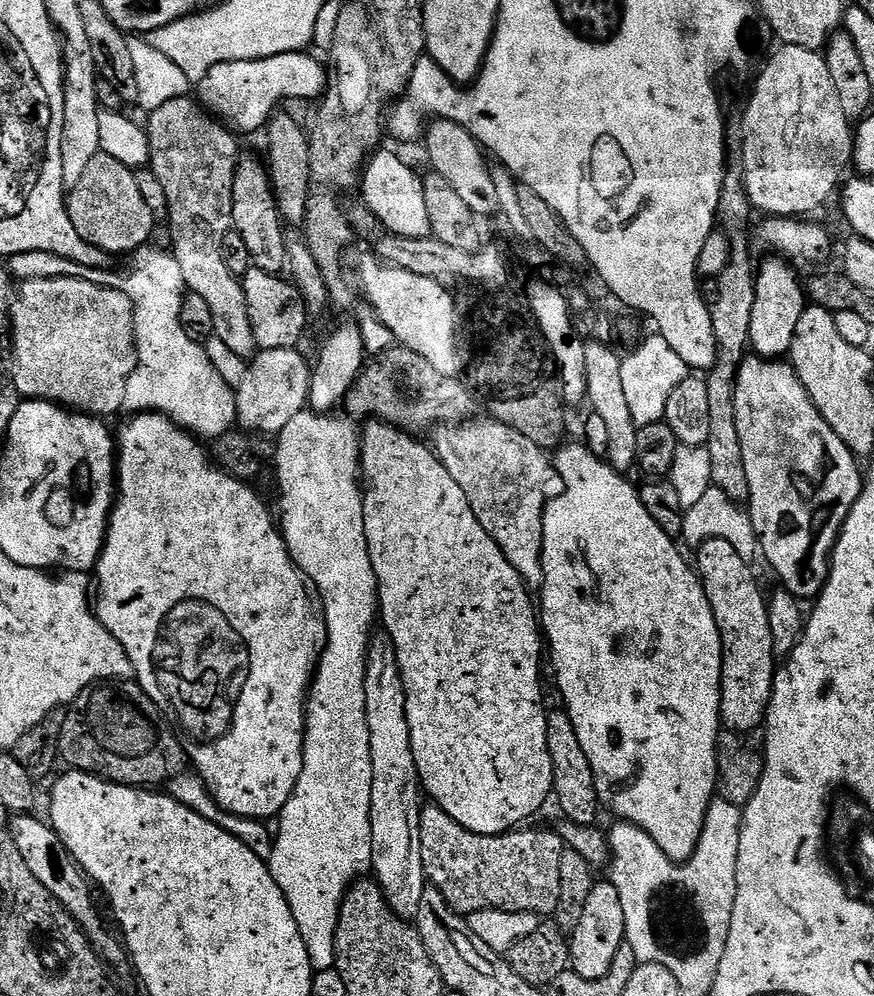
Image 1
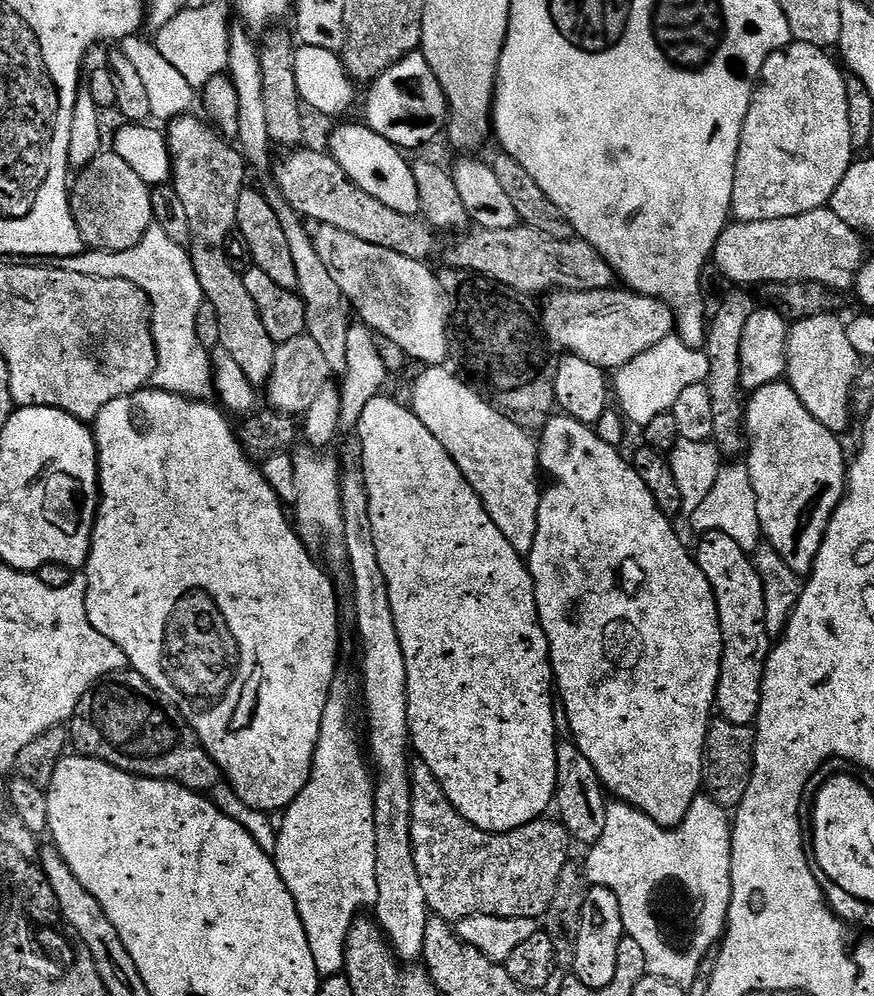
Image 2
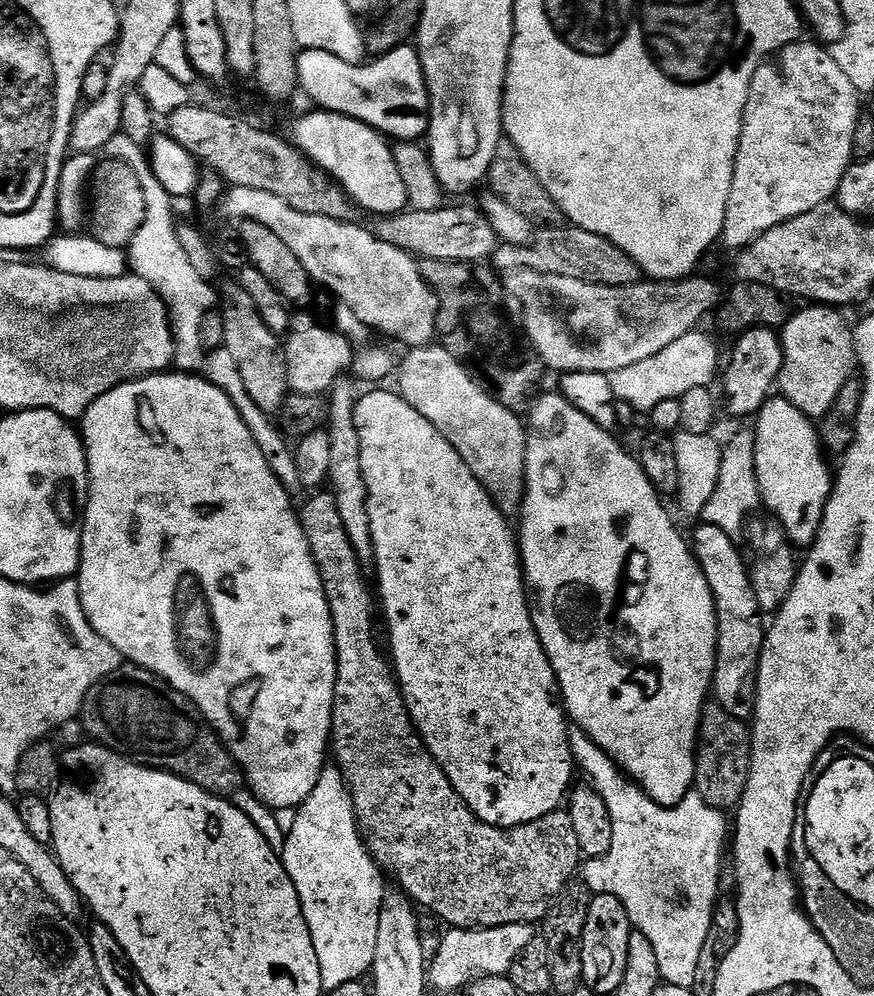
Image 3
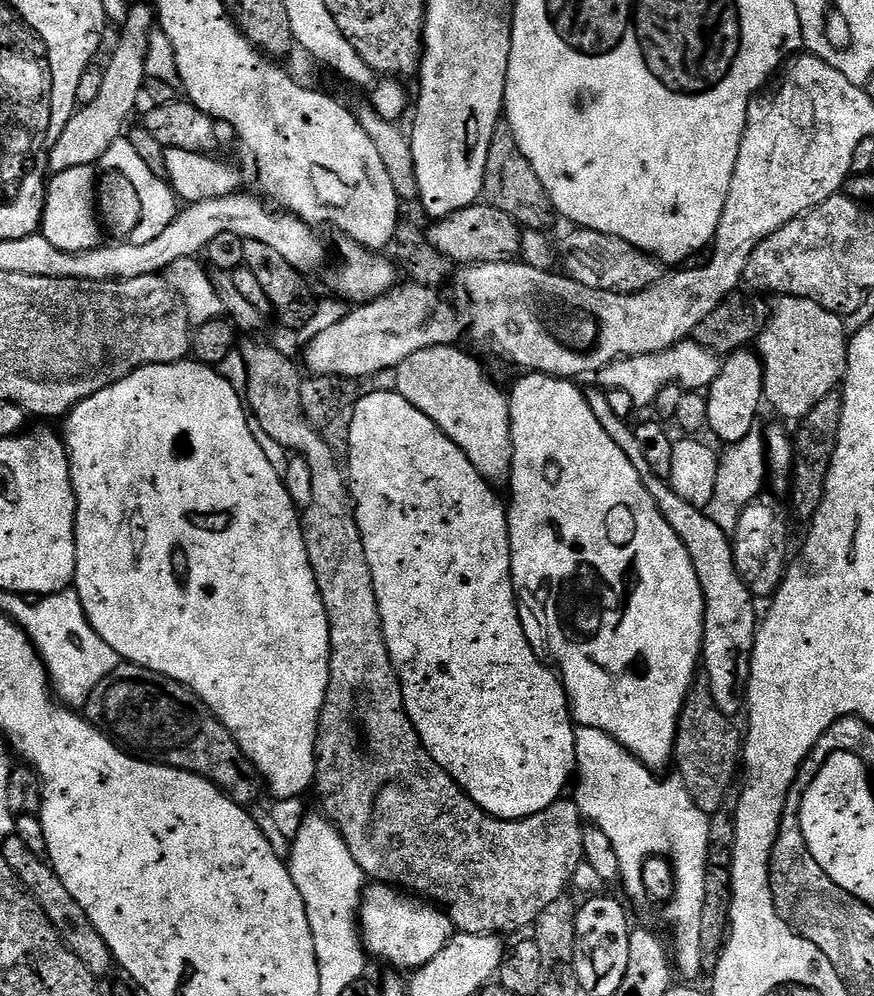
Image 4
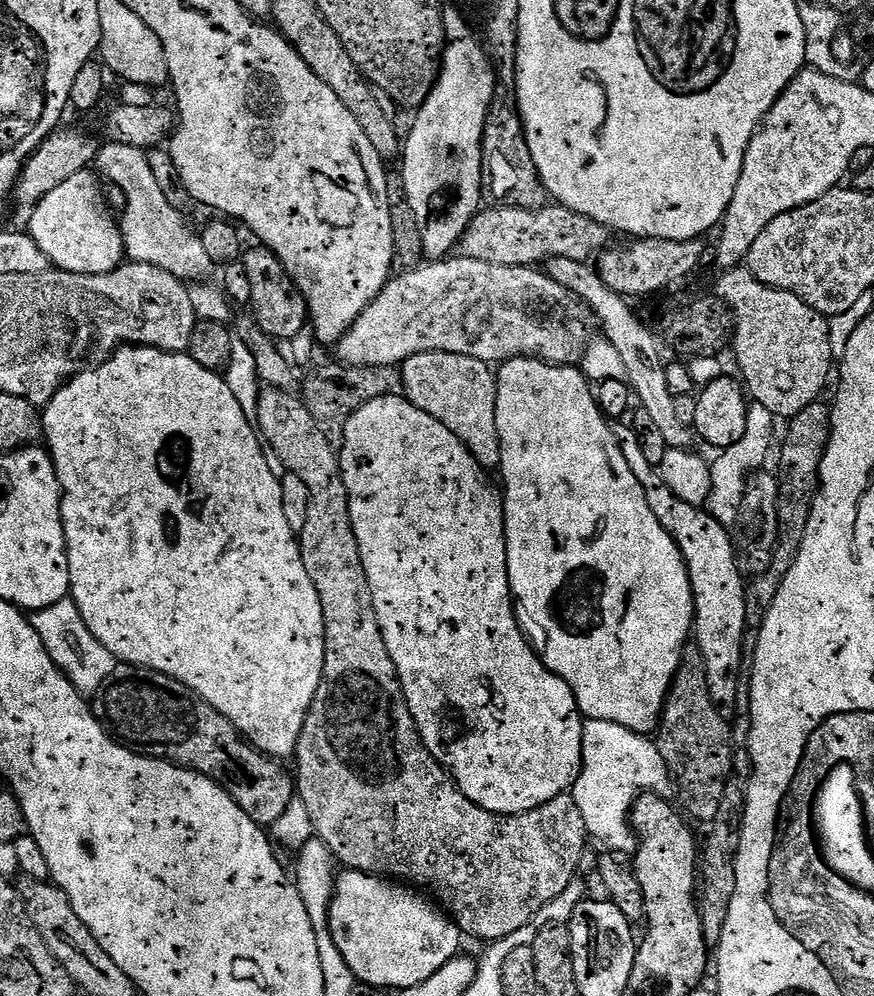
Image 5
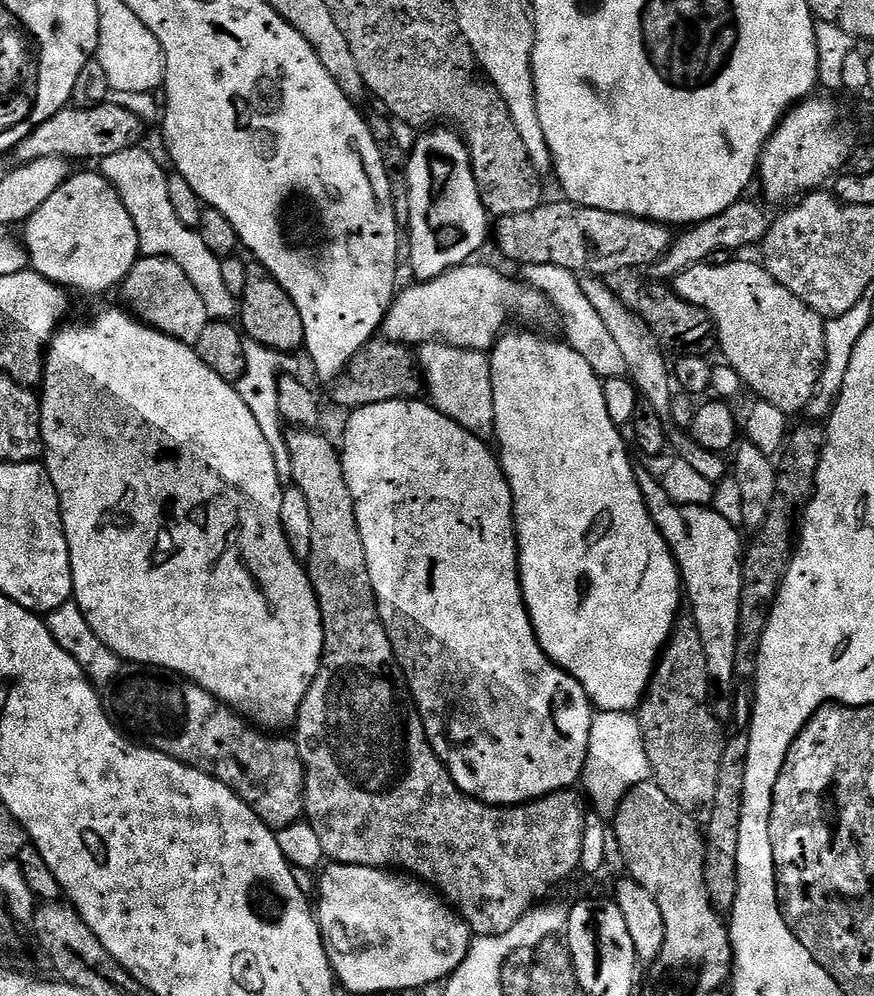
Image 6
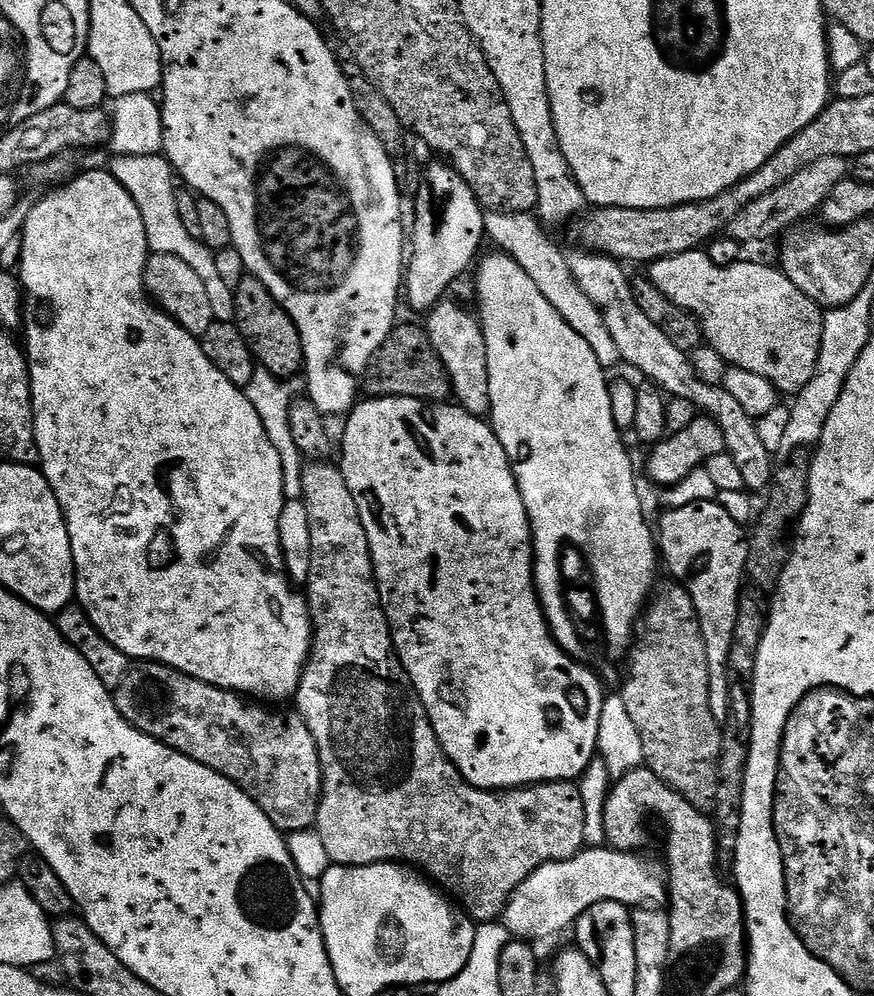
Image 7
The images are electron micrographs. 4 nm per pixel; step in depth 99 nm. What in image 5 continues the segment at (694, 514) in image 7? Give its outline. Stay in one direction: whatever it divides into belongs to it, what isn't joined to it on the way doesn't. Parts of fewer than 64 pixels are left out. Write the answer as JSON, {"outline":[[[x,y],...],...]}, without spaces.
{"outline":[[[627,423],[615,425],[616,441],[620,443],[626,462],[630,462],[630,470],[634,470],[634,478],[642,486],[646,494],[646,502],[662,522],[662,526],[674,538],[680,547],[682,558],[688,567],[692,593],[696,603],[696,619],[694,621],[694,644],[699,648],[706,662],[706,678],[710,686],[710,698],[722,714],[722,718],[731,721],[735,714],[737,702],[738,674],[742,667],[743,646],[746,633],[749,631],[746,622],[746,587],[745,577],[736,565],[736,548],[730,537],[729,529],[722,527],[704,508],[690,506],[690,502],[682,502],[665,486],[660,477],[659,467],[646,462],[646,453],[640,445],[637,429],[627,428]]]}

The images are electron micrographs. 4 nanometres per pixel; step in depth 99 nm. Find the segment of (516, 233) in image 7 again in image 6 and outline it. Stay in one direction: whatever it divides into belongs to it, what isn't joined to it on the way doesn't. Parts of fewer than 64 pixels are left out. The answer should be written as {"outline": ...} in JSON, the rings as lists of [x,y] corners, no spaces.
{"outline":[[[526,264],[523,265],[522,272],[524,283],[543,292],[544,297],[550,301],[558,320],[560,316],[564,323],[563,339],[574,350],[578,350],[582,358],[586,358],[590,370],[594,370],[604,380],[625,375],[626,362],[622,359],[622,353],[610,335],[610,330],[606,330],[602,314],[598,314],[598,310],[590,306],[590,298],[586,298],[577,273],[553,264]]]}

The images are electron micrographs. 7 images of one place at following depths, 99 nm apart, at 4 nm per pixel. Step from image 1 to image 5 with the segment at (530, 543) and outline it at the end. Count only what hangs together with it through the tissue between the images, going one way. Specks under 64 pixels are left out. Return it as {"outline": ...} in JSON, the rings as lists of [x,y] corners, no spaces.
{"outline":[[[445,352],[414,354],[402,365],[403,395],[418,410],[426,410],[446,430],[458,434],[485,470],[500,466],[500,439],[496,417],[496,372],[478,358]]]}

